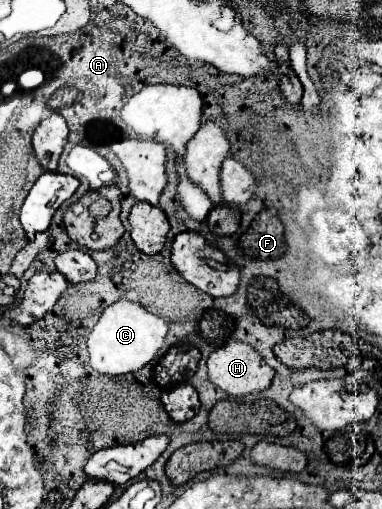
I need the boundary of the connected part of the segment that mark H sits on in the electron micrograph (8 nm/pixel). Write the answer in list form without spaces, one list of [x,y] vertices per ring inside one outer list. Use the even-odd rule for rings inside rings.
[[[230,340],[226,342],[222,348],[216,348],[210,358],[208,358],[208,378],[214,386],[218,386],[220,390],[224,390],[228,396],[246,396],[246,394],[254,394],[254,392],[262,392],[270,386],[274,376],[274,370],[270,366],[264,364],[264,360],[260,358],[260,354],[248,346],[246,342],[236,342]]]

